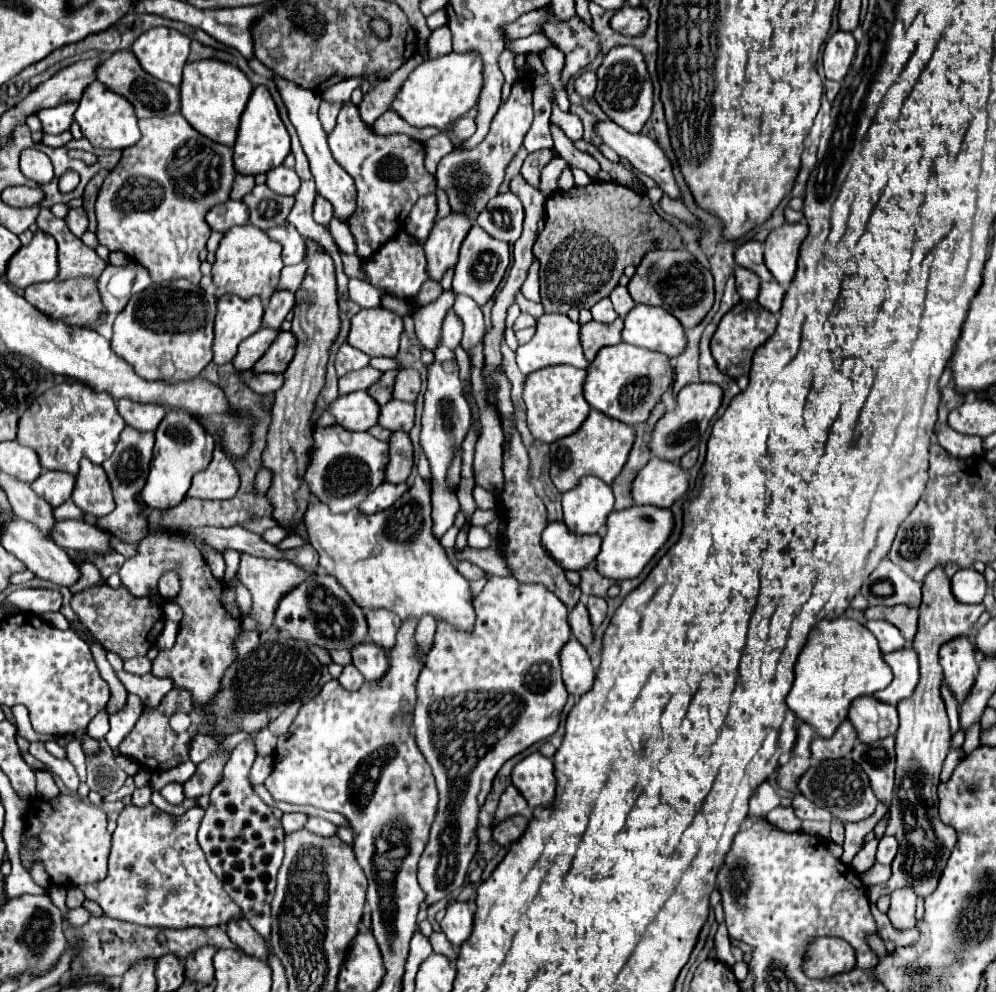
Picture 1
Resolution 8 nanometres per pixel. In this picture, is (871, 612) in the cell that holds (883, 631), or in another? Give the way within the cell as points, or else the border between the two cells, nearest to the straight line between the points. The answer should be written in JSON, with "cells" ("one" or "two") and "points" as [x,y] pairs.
{"cells":"two","points":[[867,620],[884,620],[892,623],[902,633],[904,639],[906,639],[907,646]]}

